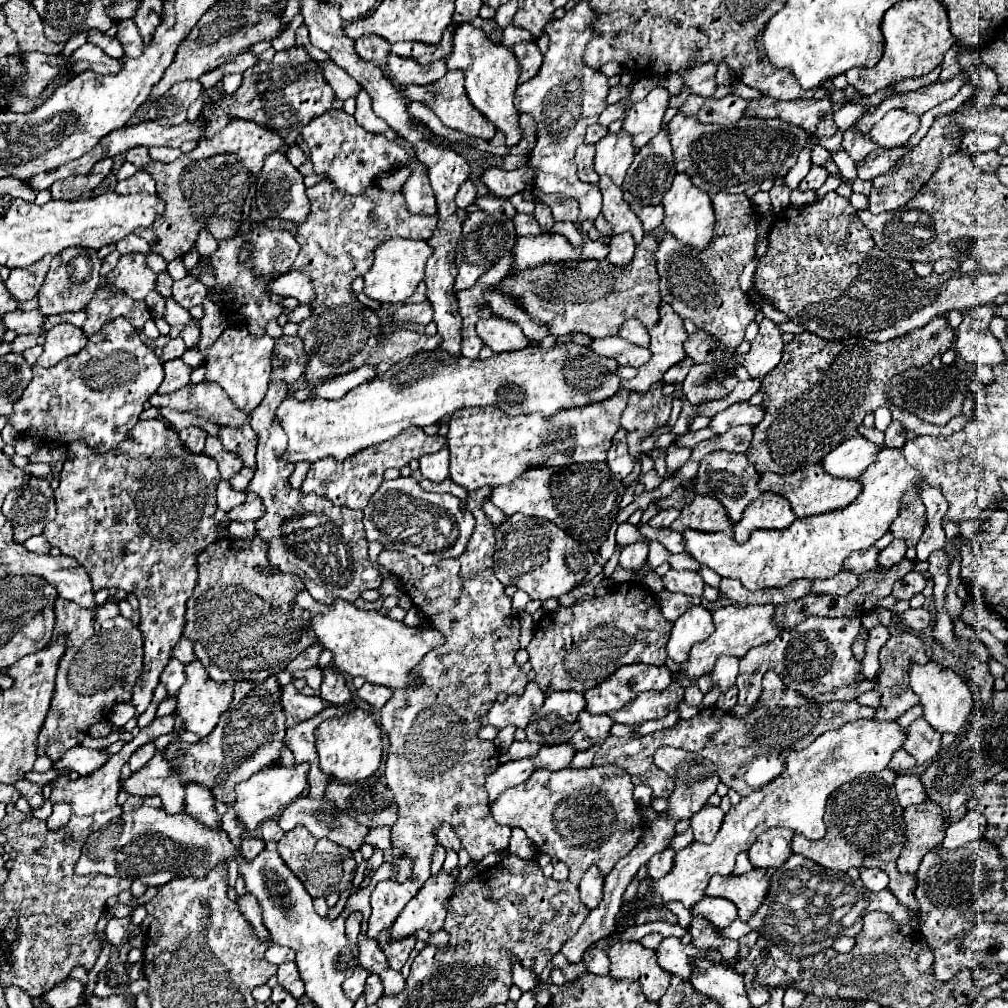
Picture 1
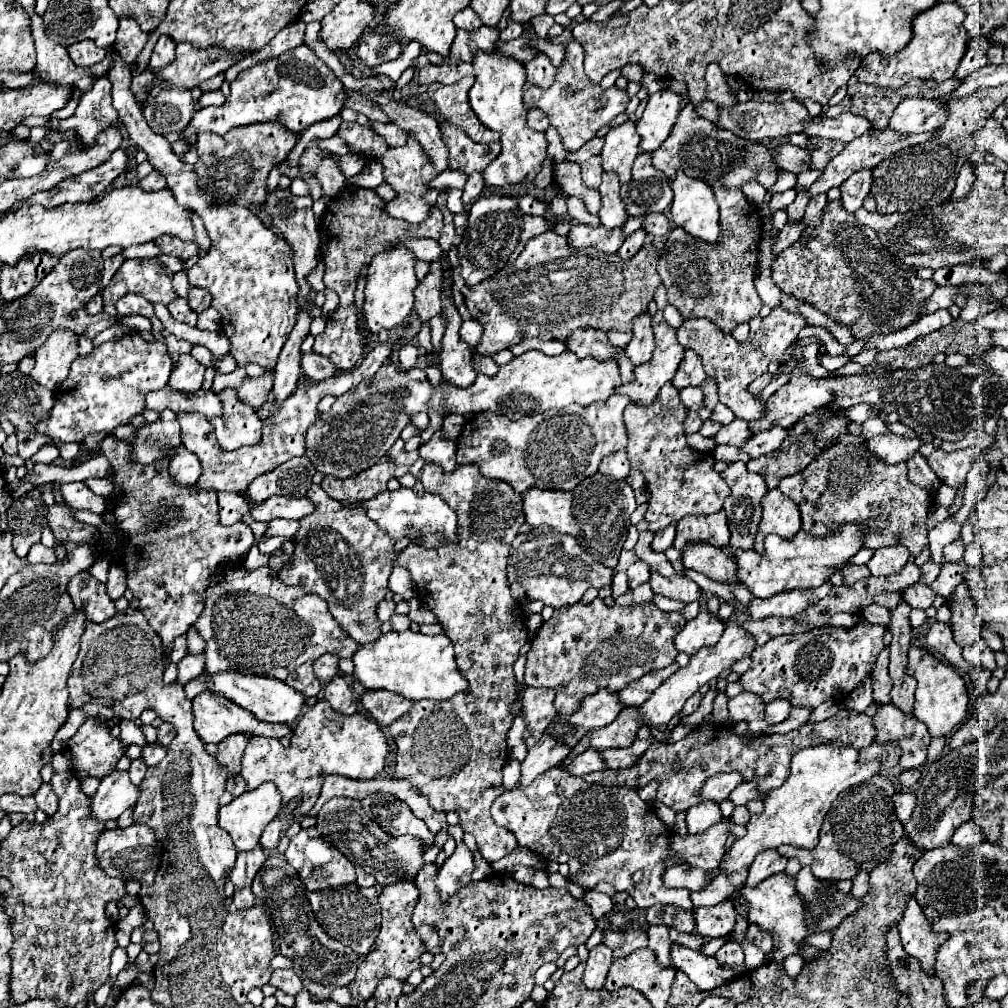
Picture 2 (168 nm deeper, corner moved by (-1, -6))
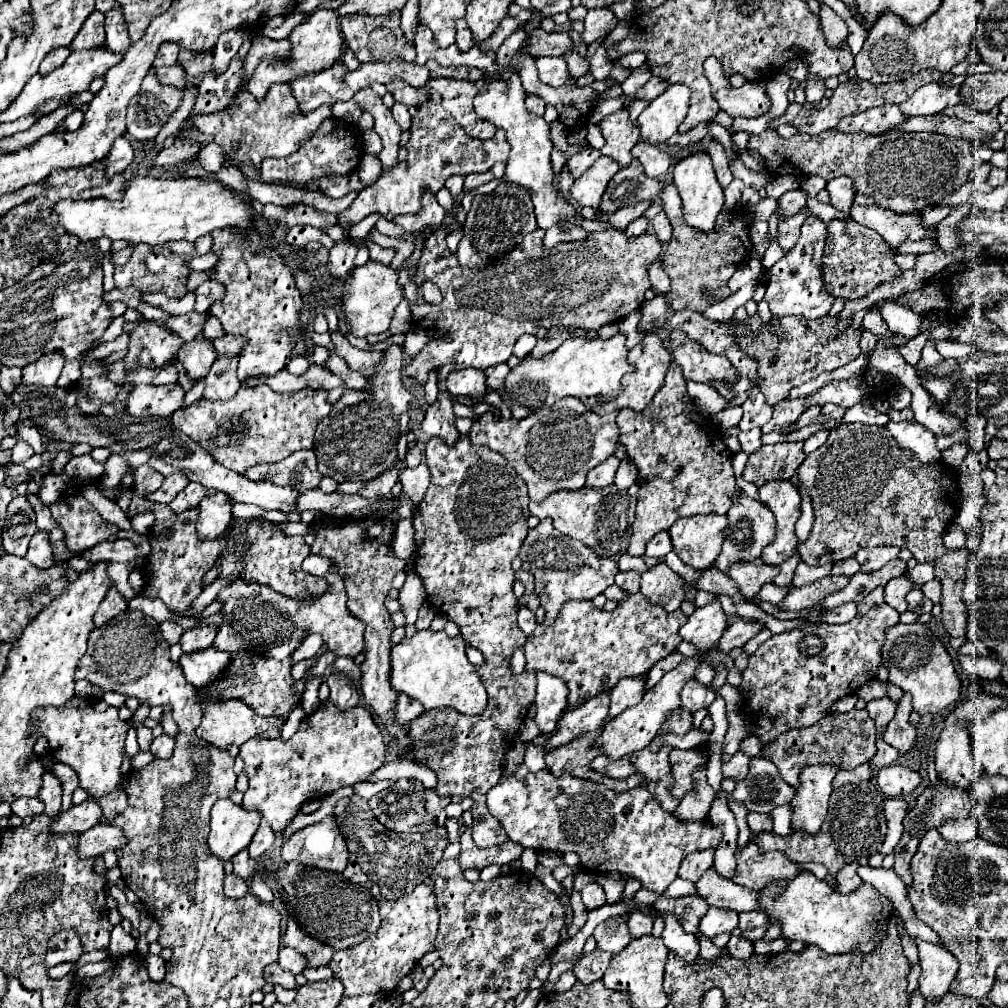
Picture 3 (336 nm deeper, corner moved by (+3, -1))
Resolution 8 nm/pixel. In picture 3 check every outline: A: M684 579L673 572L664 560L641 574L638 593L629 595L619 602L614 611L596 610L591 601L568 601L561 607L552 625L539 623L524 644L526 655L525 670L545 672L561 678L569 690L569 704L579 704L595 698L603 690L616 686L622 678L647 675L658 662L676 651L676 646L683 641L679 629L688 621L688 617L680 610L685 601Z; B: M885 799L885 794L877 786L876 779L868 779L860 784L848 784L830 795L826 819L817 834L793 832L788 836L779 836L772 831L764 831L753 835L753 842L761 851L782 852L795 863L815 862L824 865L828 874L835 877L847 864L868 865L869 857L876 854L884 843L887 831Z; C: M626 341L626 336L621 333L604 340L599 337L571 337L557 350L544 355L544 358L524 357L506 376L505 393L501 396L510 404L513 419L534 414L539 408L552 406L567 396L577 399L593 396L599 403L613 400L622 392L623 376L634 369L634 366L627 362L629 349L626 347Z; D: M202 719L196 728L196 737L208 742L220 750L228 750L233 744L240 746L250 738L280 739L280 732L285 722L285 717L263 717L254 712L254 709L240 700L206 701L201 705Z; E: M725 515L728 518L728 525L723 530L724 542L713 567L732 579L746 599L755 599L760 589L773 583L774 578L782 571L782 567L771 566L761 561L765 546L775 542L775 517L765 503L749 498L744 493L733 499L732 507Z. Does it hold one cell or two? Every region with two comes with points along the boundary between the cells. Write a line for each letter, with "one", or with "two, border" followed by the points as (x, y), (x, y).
A: two, border (638, 591), (654, 605), (659, 605), (668, 611), (679, 609)
B: one
C: one
D: one
E: two, border (760, 559), (737, 561), (725, 573)

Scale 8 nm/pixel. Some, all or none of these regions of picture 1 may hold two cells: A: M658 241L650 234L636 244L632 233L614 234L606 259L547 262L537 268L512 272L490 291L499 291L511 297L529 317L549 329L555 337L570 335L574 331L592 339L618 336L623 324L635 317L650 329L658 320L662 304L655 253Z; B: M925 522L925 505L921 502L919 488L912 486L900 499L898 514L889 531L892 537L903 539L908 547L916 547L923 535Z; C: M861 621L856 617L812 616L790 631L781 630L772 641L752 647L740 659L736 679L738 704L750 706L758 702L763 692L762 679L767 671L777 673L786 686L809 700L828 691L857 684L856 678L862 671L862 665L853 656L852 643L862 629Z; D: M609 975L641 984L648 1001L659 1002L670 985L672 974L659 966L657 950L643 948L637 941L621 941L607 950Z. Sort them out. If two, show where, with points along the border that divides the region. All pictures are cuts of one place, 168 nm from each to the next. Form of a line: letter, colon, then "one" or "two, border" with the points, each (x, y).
A: two, border (636, 244), (628, 264), (615, 265), (606, 259)
B: one
C: one
D: one

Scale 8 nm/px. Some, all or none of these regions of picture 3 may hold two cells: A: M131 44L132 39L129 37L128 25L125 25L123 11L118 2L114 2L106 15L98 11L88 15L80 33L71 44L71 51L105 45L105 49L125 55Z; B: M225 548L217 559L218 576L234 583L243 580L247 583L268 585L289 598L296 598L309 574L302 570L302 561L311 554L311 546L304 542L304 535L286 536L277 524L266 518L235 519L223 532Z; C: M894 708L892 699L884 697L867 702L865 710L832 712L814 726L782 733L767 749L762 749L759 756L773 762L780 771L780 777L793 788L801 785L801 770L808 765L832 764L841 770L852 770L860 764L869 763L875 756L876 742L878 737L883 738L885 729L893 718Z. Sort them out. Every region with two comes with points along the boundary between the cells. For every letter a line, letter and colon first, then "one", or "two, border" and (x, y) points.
A: two, border (105, 15), (104, 30), (105, 44)
B: one
C: two, border (865, 708), (868, 716), (876, 726), (877, 737)

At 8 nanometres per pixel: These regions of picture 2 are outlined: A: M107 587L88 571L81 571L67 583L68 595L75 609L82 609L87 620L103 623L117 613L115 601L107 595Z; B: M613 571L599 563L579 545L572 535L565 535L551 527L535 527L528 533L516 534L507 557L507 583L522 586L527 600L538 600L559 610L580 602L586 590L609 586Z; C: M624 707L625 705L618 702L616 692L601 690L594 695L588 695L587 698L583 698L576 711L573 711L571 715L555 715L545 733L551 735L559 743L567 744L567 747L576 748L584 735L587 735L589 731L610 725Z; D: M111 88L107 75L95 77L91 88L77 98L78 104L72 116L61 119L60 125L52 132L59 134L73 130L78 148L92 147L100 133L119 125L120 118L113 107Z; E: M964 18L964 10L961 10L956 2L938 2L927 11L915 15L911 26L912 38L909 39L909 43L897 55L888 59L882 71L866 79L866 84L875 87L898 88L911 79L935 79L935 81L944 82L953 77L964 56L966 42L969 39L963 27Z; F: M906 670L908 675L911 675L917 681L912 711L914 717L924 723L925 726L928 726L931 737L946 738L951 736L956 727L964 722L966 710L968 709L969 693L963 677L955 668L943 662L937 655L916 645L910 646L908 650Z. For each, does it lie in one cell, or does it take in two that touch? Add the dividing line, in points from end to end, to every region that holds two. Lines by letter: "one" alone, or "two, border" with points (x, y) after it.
A: one
B: one
C: one
D: one
E: one
F: one

